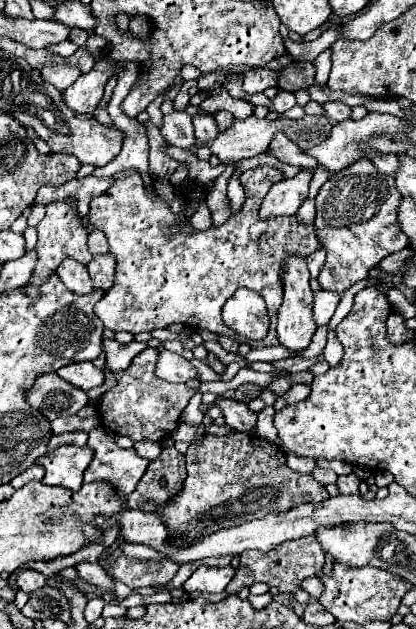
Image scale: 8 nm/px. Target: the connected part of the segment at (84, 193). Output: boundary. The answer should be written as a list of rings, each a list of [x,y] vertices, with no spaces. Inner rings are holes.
[[[86,176],[82,180],[72,178],[58,188],[50,188],[50,186],[40,188],[34,198],[34,204],[48,206],[58,200],[72,200],[78,216],[86,218],[88,210],[90,210],[90,202],[96,196],[100,196],[102,192],[106,192],[106,188],[110,188],[110,182],[114,182],[114,180],[112,178],[96,178],[96,176]]]

